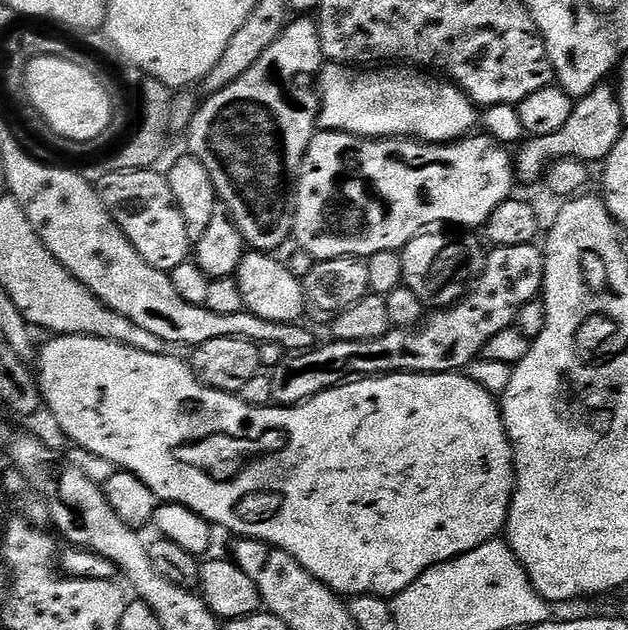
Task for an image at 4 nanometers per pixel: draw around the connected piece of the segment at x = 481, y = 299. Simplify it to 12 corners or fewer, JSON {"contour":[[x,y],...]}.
{"contour":[[537,245],[495,246],[466,297],[270,374],[274,402],[384,374],[457,374],[541,295]]}

